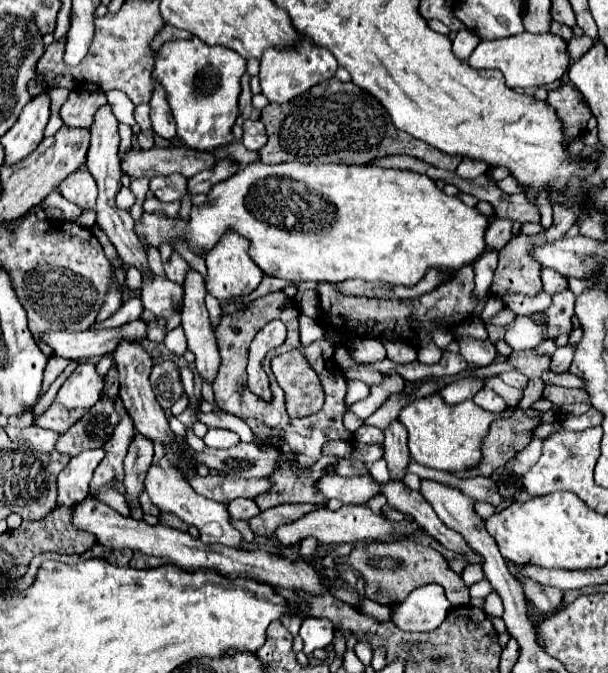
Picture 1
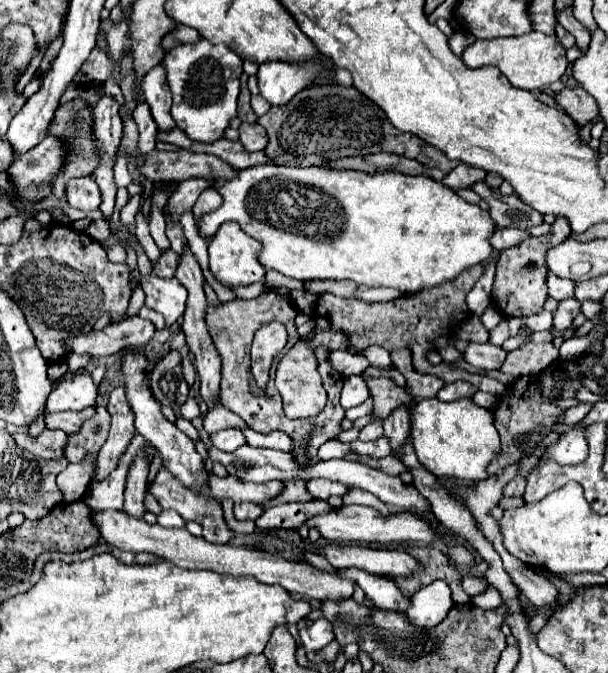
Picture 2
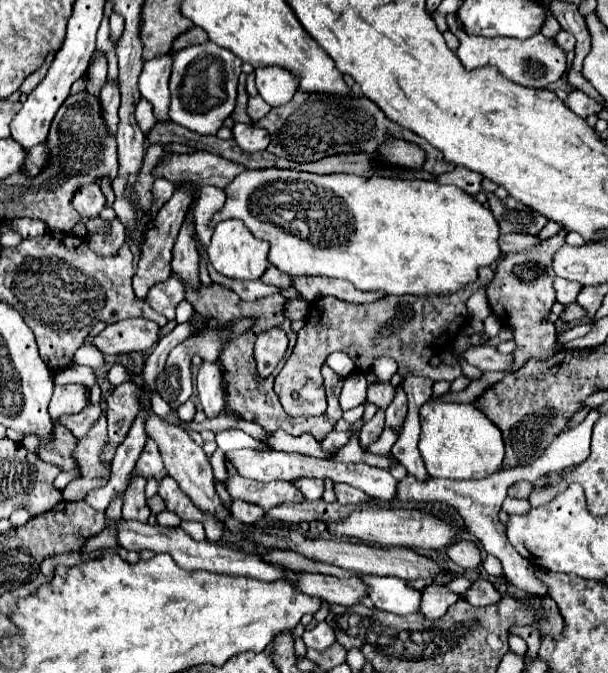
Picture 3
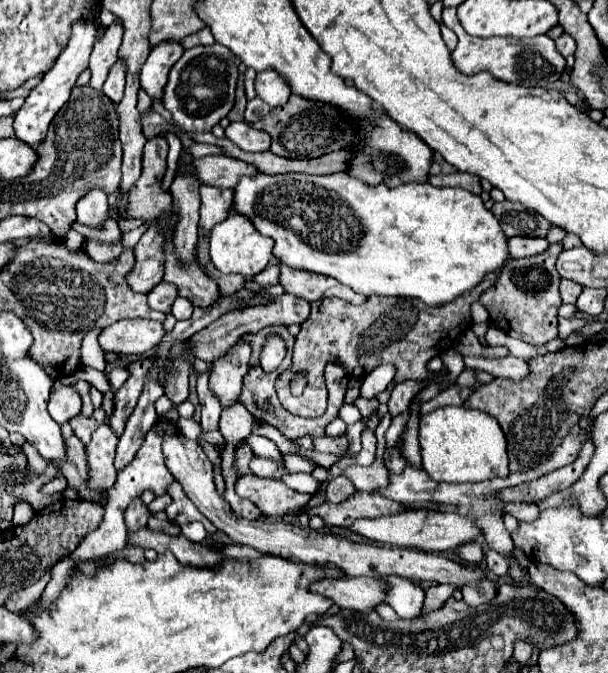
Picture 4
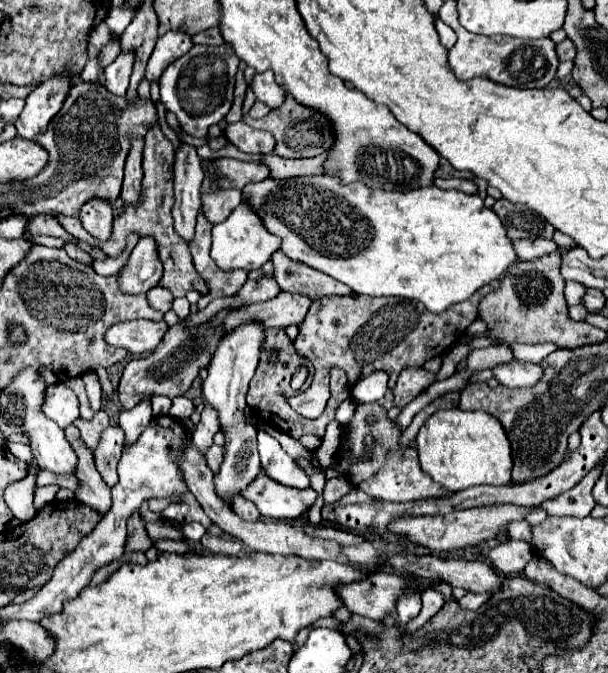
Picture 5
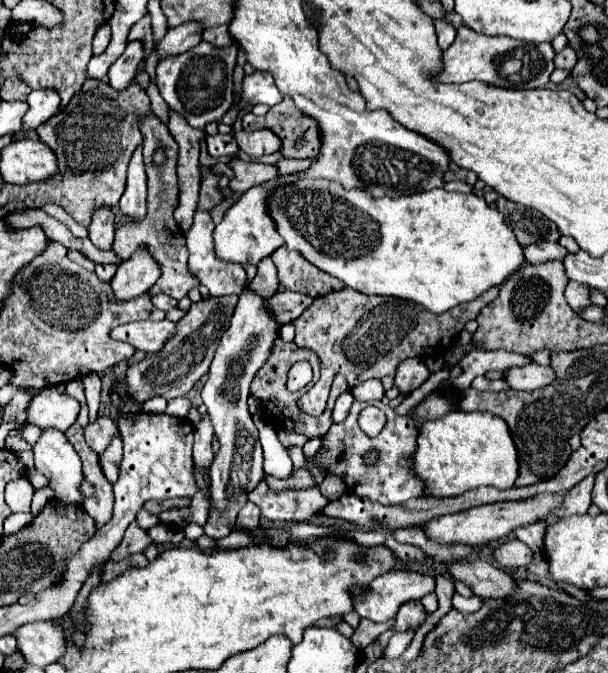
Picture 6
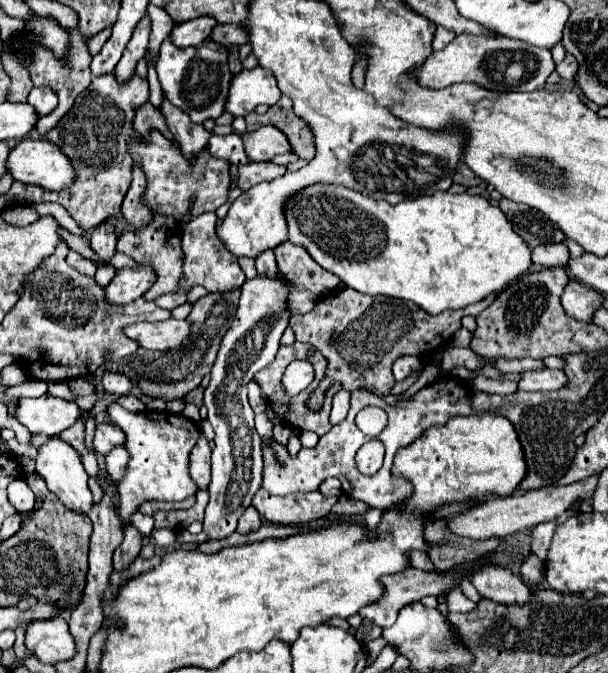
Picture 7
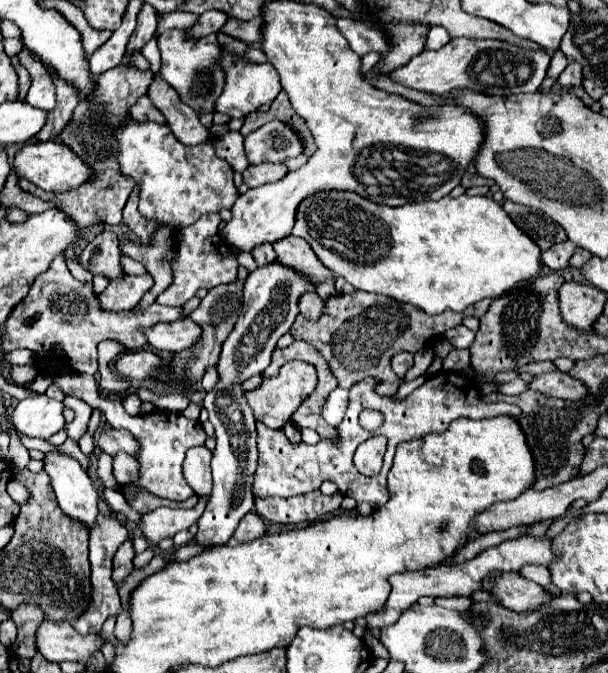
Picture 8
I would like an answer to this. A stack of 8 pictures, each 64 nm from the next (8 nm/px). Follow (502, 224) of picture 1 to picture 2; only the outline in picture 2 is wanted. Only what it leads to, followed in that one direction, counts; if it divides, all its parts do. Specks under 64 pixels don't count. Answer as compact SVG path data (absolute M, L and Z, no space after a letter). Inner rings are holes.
M496 228L496 232L492 234L492 246L494 250L506 250L506 248L514 248L518 244L522 244L524 240L530 240L530 232L526 230L516 230L516 228Z

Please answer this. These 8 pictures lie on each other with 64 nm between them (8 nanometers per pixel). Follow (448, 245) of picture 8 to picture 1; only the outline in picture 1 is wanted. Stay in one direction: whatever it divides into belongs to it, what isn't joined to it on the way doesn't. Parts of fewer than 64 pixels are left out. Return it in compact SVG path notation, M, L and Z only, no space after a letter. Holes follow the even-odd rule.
M256 162L256 164L248 164L246 168L238 170L236 174L232 174L228 180L216 184L212 188L212 192L208 192L210 204L194 208L192 206L192 214L190 214L190 222L184 222L180 218L176 220L168 220L164 214L148 214L144 212L142 222L136 222L136 234L140 236L142 242L148 242L152 246L160 246L162 242L172 244L176 238L184 238L190 246L190 250L194 248L202 248L204 252L208 252L226 230L236 230L242 236L246 236L252 246L250 246L250 258L258 264L258 268L268 274L268 276L276 276L276 278L284 278L290 282L300 282L300 280L314 280L314 282L342 282L348 278L362 278L366 282L384 282L390 286L416 286L430 268L436 268L440 272L452 274L458 268L466 266L466 264L474 264L484 252L486 252L486 230L490 224L490 218L484 216L478 208L470 208L466 206L460 198L456 196L448 196L444 190L440 190L436 186L434 180L430 180L424 174L418 172L406 172L406 170L396 170L396 168L376 168L376 166L346 166L346 164L296 164L296 162L288 162L288 164L264 164L264 162Z

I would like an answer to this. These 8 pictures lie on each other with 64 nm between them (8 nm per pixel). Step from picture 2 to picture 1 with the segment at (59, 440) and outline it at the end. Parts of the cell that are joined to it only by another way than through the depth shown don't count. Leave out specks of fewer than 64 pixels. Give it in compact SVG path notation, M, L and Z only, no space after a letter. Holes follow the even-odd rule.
M6 426L6 432L18 444L28 446L28 448L34 448L34 450L44 452L44 454L50 454L52 450L56 450L56 442L60 438L58 432L44 430L44 428L38 428L38 426L30 426L30 428L24 428L24 430Z

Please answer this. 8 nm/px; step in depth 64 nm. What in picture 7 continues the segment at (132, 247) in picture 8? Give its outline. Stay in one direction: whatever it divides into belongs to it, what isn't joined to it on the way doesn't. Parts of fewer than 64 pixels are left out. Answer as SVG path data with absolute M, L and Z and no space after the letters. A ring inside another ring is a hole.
M154 216L154 222L144 228L144 232L122 232L118 238L118 252L124 252L128 256L132 256L136 262L150 266L158 280L154 282L154 286L144 294L144 300L156 300L160 294L168 294L174 292L178 288L178 280L182 276L182 248L180 248L180 224L176 224L176 220L164 220L162 216Z

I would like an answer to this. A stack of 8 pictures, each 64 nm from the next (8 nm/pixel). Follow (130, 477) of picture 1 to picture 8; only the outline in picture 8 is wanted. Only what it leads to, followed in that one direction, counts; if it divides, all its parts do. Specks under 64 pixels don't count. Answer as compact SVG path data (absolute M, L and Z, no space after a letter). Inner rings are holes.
M128 538L116 552L114 556L114 572L112 572L112 580L114 584L122 584L124 578L134 570L132 566L132 558L134 558L134 548L132 548L132 540Z

